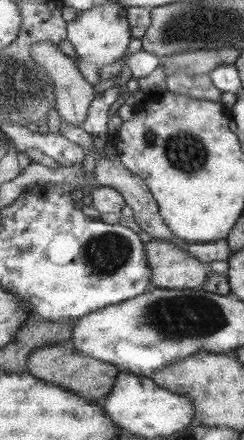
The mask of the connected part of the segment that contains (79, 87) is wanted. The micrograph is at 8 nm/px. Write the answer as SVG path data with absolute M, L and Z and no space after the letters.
M50 41L36 43L31 48L31 54L34 61L38 61L48 71L56 85L60 117L84 127L89 103L95 95L76 61Z

